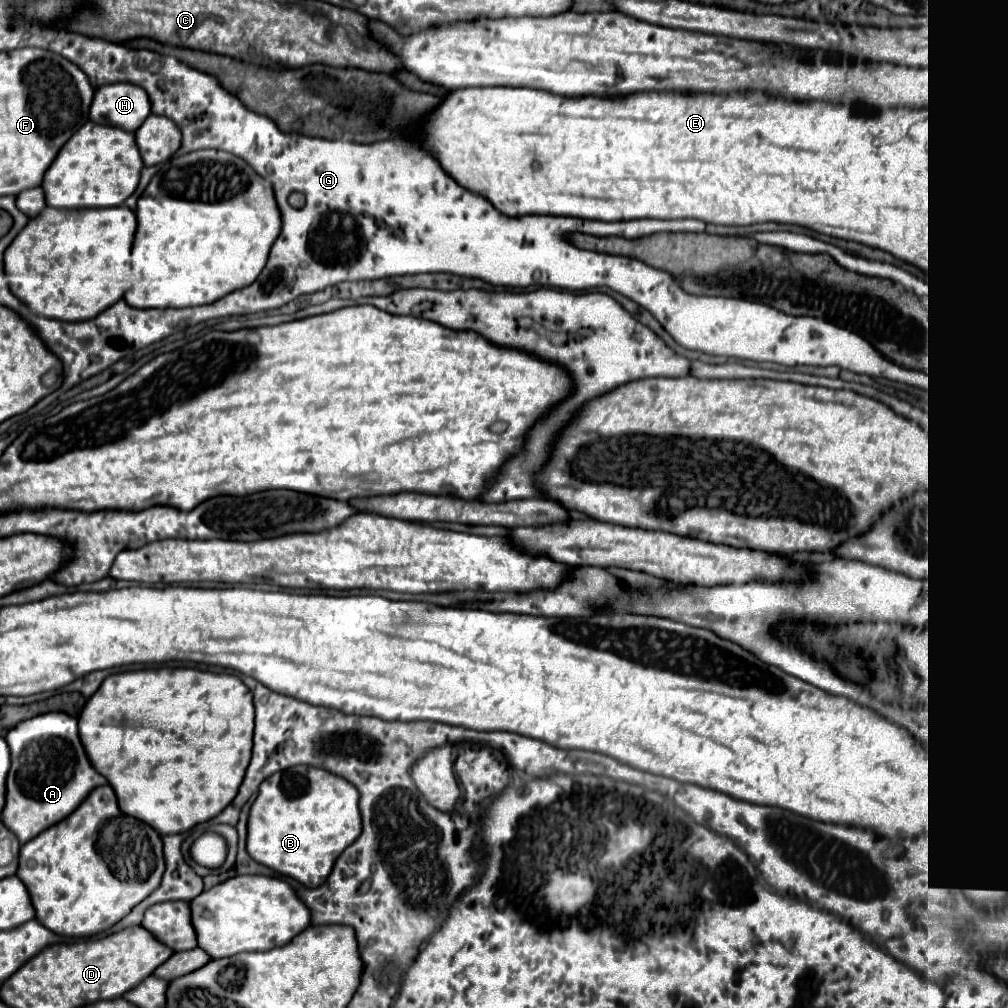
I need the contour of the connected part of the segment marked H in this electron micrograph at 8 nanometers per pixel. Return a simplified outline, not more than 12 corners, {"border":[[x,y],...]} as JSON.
{"border":[[100,86],[90,120],[134,132],[150,116],[144,88]]}

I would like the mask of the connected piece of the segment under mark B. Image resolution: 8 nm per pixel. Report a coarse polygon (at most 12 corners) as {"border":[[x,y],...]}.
{"border":[[324,768],[266,778],[248,854],[320,886],[360,836],[358,790]]}

